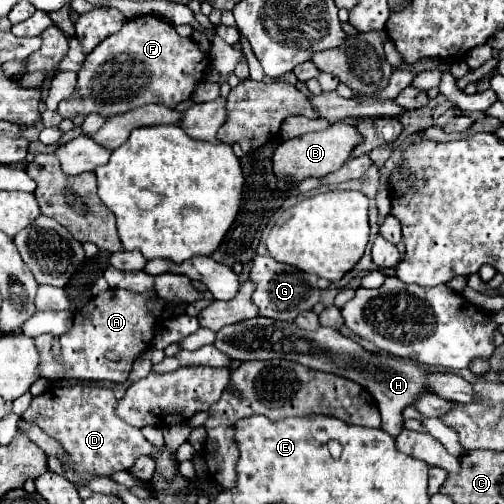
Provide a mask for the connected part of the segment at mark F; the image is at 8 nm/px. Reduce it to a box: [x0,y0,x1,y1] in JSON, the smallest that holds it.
[58,15,210,119]

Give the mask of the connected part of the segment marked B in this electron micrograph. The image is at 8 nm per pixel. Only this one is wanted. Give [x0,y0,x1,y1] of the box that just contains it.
[272,123,362,183]

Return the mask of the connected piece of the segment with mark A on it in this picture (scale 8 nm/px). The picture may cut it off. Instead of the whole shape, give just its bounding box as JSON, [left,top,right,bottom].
[36,289,156,383]

